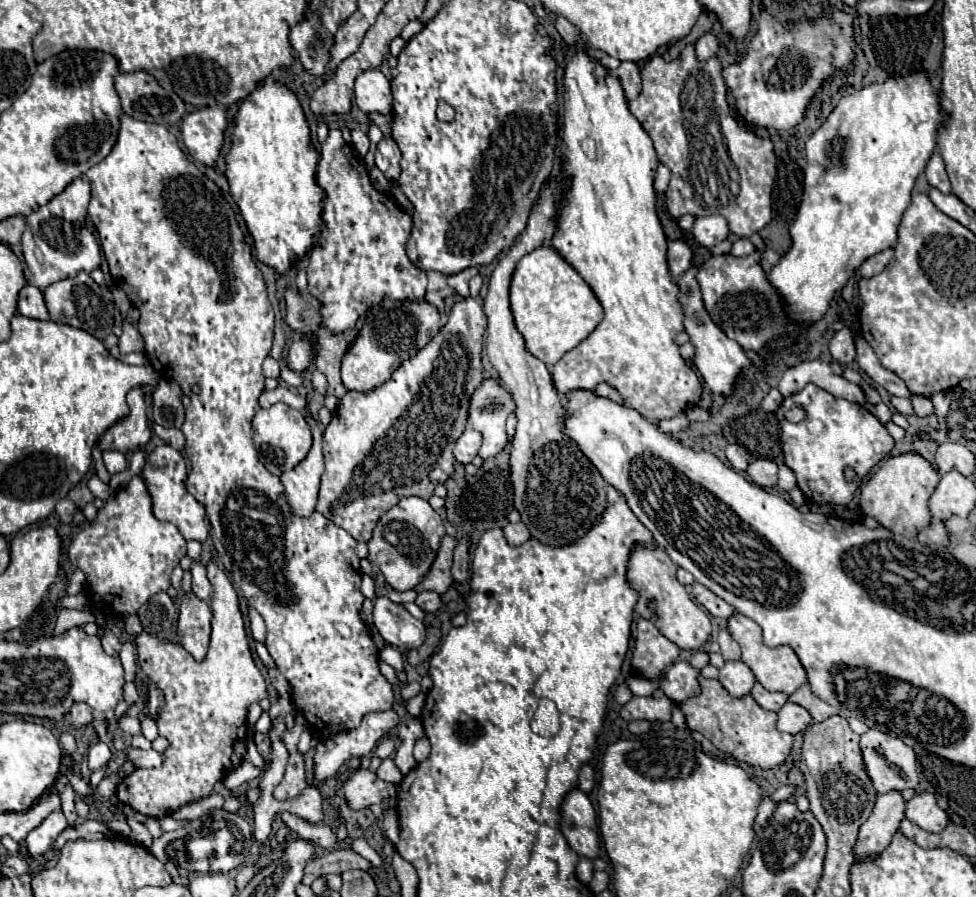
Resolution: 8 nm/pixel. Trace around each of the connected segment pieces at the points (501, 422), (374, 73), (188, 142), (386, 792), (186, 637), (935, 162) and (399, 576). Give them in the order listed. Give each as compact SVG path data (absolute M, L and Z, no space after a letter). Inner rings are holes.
M483 380L483 384L475 390L469 406L467 426L483 434L483 444L479 450L481 458L493 458L507 446L509 438L505 432L505 420L513 408L515 404L501 382Z
M367 70L355 80L355 104L365 112L391 114L391 82L381 70Z
M203 108L187 114L181 122L181 136L189 154L207 166L213 166L223 146L227 114L223 108Z
M365 766L357 768L345 782L345 798L353 810L369 808L373 804L387 802L397 796L397 786L377 778L377 774ZM383 794L383 798L381 798Z
M187 594L181 600L179 608L179 624L177 636L181 646L197 660L205 660L209 648L209 634L211 634L211 608L207 602L199 600L193 594Z
M935 152L929 158L927 168L925 168L925 176L927 176L927 182L931 186L935 186L937 190L941 190L943 194L951 192L951 182L949 182L949 176L945 172L945 162L943 162L943 158L941 158L939 152Z
M409 496L399 500L377 524L369 546L369 562L379 566L385 580L397 590L405 592L415 588L427 574L437 556L441 538L445 536L445 524L441 516L429 506L427 500Z

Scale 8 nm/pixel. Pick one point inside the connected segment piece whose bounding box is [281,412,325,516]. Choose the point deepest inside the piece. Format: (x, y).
(301, 484)

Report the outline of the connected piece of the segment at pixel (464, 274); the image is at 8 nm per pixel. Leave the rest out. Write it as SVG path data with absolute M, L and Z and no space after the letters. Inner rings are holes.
M477 268L461 270L461 272L457 272L457 274L447 276L447 284L449 284L451 288L455 288L461 296L469 296L469 280L471 280L475 274L479 274Z

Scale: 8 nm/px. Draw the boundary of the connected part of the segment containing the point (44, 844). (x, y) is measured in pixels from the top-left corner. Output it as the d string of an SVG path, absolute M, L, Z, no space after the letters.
M53 812L35 830L31 830L27 834L27 838L23 840L23 846L27 848L31 858L39 858L51 848L53 840L67 828L69 828L69 824L67 824L63 812Z

